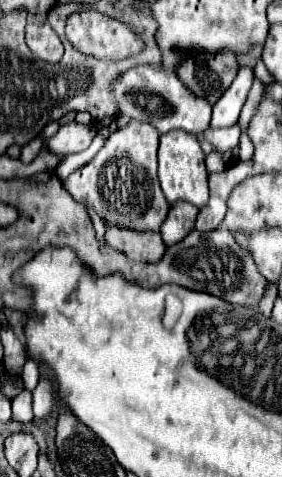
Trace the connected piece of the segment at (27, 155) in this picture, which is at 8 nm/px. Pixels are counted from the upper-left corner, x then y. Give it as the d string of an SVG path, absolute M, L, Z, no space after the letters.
M39 137L31 140L31 142L23 146L21 152L21 160L23 160L23 163L31 163L41 151L42 146L43 142Z

